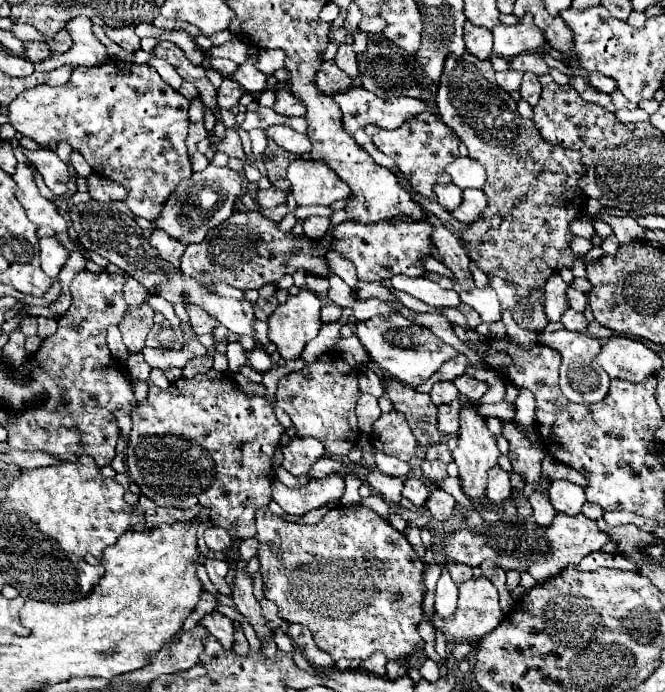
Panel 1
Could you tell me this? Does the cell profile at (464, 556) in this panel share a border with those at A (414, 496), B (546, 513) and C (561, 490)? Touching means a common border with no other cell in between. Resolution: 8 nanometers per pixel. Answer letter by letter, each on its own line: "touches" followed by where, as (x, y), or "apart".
A: apart
B: touches (540, 524)
C: touches (569, 514)

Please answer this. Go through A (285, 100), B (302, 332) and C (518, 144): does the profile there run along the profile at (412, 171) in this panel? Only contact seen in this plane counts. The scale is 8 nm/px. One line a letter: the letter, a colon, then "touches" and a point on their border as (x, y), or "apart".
A: apart
B: apart
C: touches (447, 126)

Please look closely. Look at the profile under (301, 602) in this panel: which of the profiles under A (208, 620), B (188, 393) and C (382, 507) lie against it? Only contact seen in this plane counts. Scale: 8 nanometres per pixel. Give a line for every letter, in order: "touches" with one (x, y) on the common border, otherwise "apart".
A: apart
B: touches (254, 518)
C: touches (373, 511)

